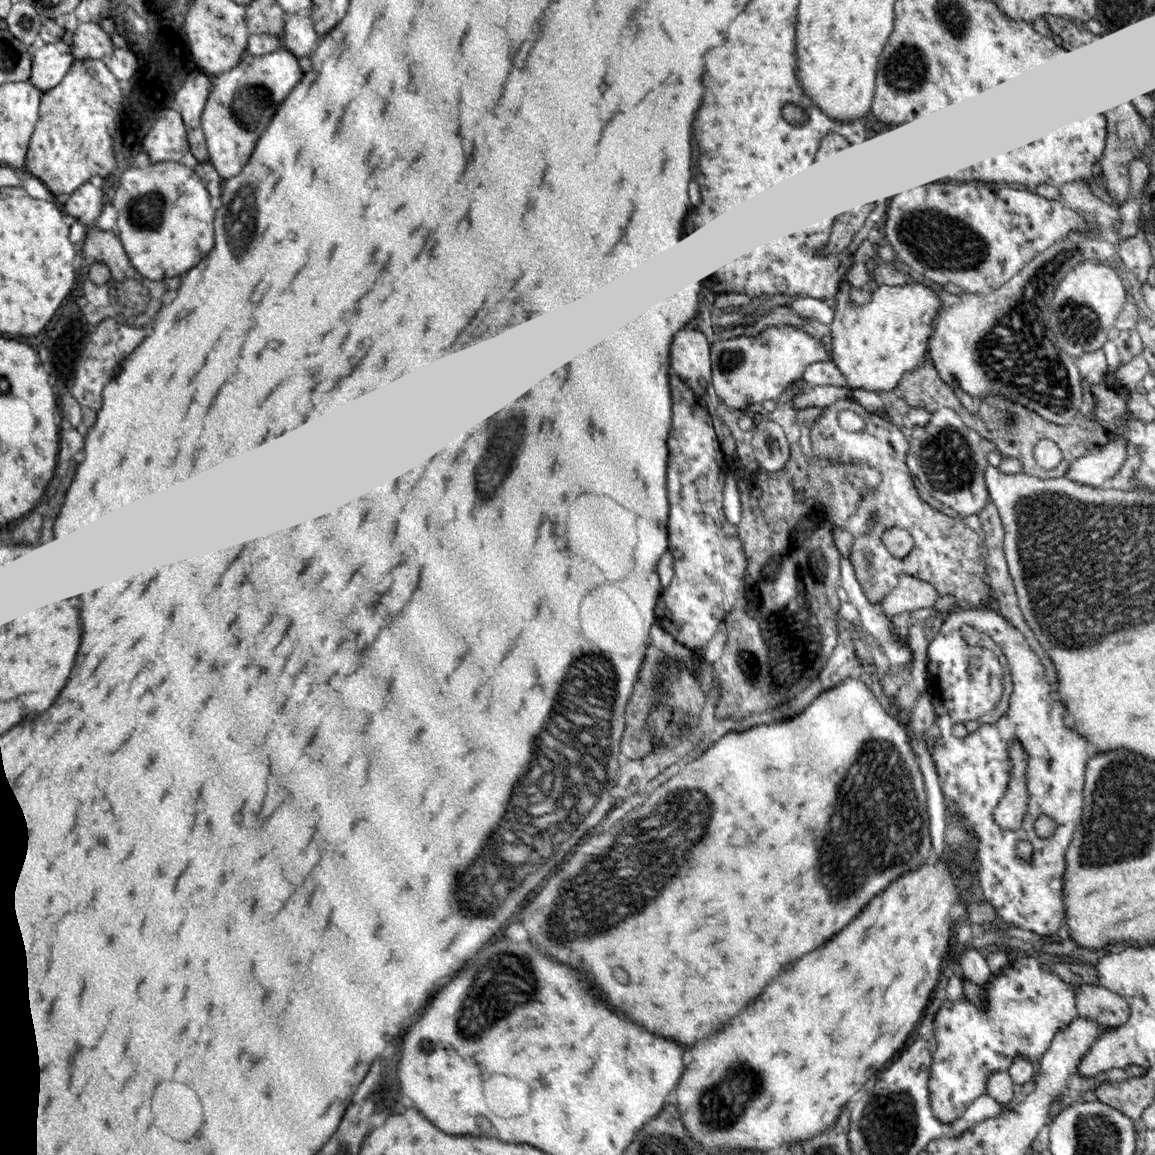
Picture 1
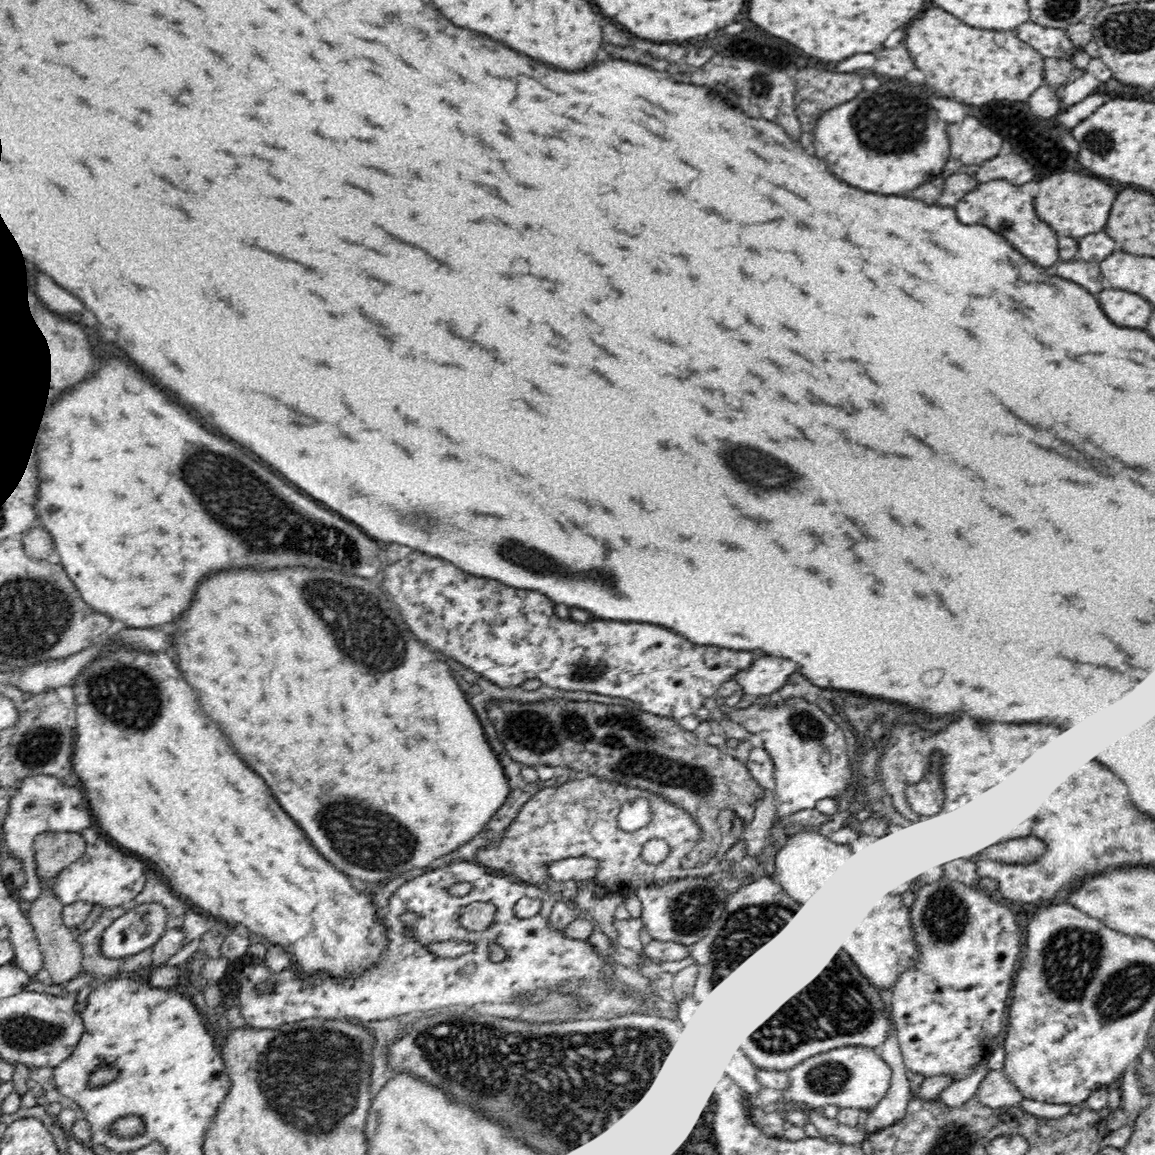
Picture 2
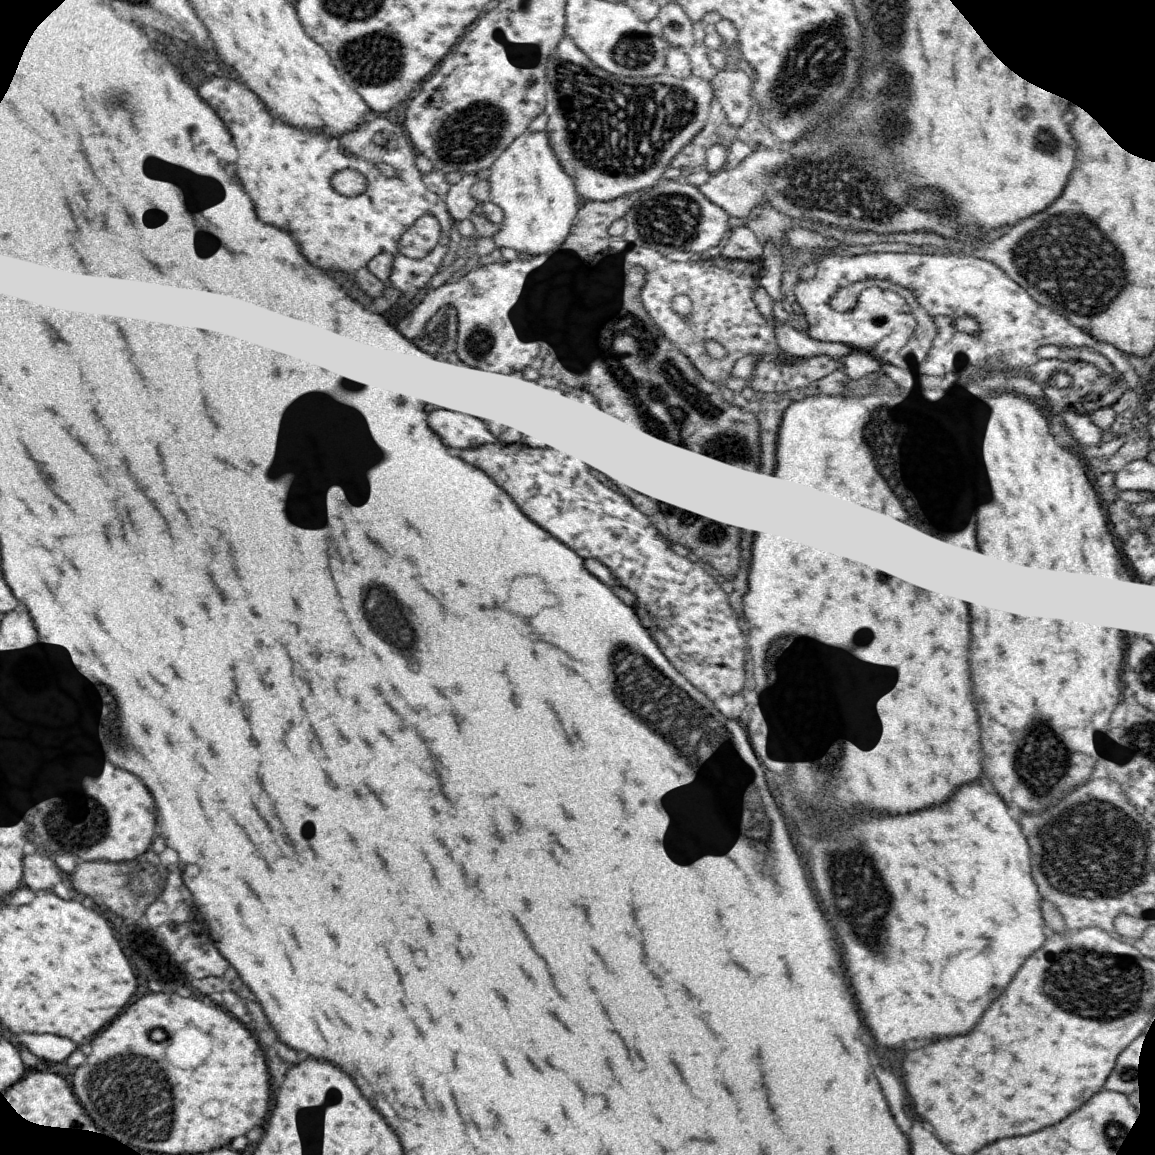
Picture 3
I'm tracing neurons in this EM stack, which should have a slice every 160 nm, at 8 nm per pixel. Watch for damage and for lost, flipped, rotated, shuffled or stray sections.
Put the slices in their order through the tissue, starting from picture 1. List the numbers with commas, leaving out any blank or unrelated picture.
1, 3, 2

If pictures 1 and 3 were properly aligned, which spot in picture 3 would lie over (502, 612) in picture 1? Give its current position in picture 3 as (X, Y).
(534, 721)

